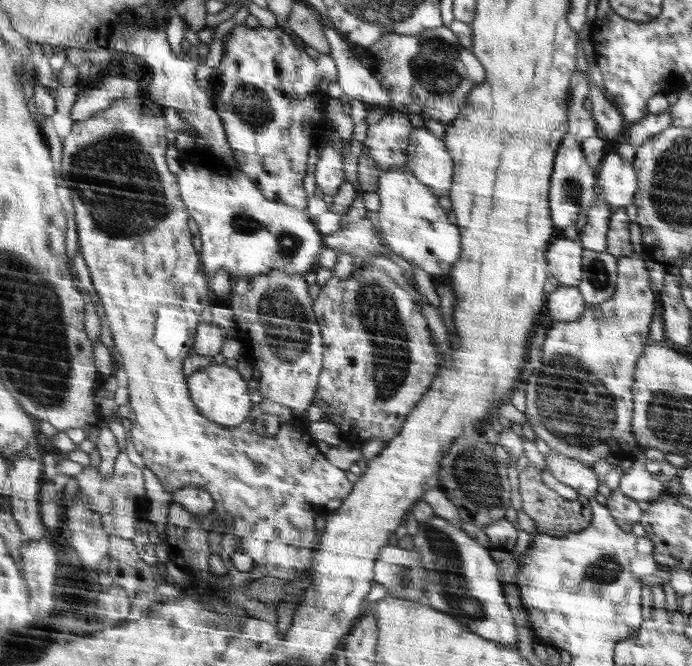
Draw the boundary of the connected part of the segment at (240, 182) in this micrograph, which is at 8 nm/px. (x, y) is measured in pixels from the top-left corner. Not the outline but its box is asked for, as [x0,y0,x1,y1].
[177,155,324,279]

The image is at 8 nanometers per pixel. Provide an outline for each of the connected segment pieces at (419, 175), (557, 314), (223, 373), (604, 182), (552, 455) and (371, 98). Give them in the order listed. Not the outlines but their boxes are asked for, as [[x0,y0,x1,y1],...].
[[407,126,454,196],[547,285,586,323],[187,362,252,426],[596,148,638,209],[544,449,599,500],[322,22,390,107]]

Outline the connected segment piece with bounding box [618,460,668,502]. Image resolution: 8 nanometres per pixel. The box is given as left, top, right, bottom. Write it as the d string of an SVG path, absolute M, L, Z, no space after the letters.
M634 461L628 472L622 475L618 490L636 501L654 501L668 493L668 487L645 469L645 464Z

